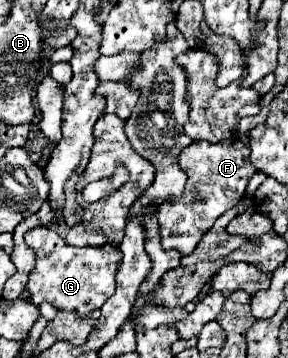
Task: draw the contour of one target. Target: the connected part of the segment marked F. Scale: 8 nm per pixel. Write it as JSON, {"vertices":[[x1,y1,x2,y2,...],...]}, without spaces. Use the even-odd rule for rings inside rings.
{"vertices":[[238,138,210,144,210,142,194,142,180,154,180,166,188,174,186,190,180,198,166,200,158,208,158,222,160,222,160,236,164,248,176,248,184,256,192,254,200,238,214,226,216,218,226,210,234,208,246,190,246,184,254,176,252,162,248,160,250,148,240,142]]}

